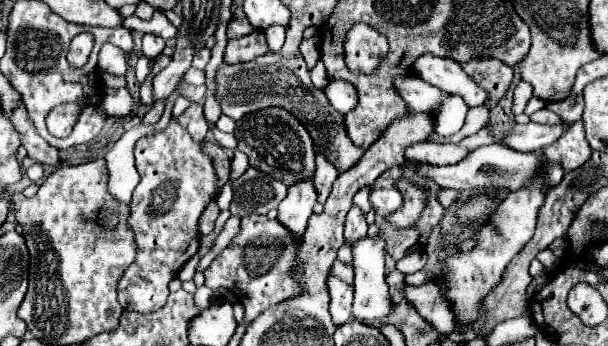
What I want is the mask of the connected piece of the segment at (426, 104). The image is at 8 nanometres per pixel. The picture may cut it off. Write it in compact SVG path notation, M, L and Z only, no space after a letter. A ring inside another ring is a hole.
M418 76L394 80L394 84L398 84L398 92L412 112L426 112L432 116L436 134L452 136L464 126L468 106L460 96L440 92Z

